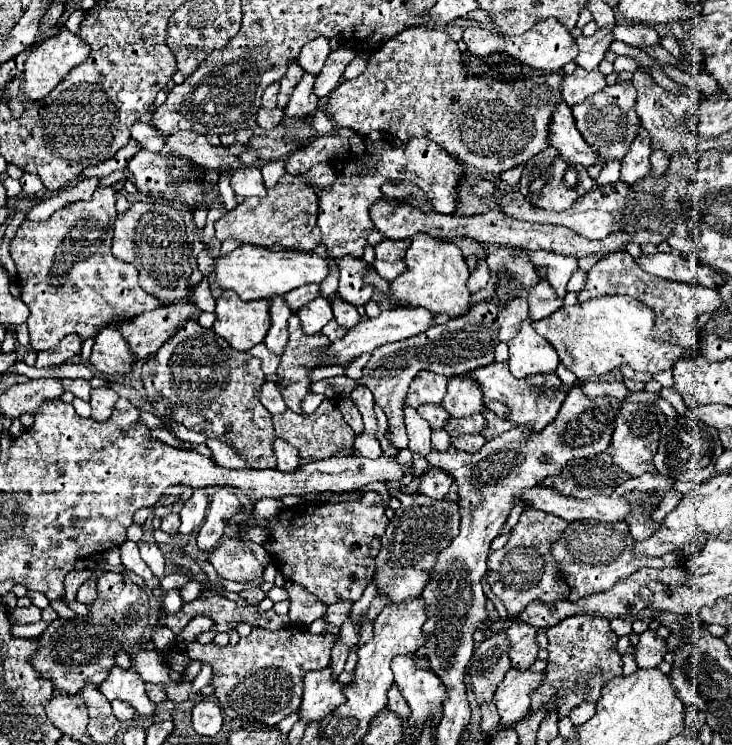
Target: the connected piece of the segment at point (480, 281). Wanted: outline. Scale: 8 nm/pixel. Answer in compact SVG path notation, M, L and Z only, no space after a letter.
M482 260L476 266L476 270L470 274L470 278L468 278L468 290L470 290L470 294L476 294L478 290L482 290L488 284L488 280L490 280L490 270L488 270L486 260Z

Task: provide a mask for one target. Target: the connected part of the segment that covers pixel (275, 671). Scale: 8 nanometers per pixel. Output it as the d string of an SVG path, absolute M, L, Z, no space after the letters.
M286 626L274 632L252 628L252 634L248 638L240 638L236 646L192 642L186 652L190 659L202 660L212 666L212 686L216 688L214 696L224 716L254 722L254 728L274 728L280 720L296 712L296 708L300 706L302 678L306 676L306 672L330 666L330 650L334 642L336 638L332 634L310 634L308 628L298 626Z

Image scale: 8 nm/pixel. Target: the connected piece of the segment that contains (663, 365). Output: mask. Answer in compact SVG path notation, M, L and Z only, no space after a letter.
M602 296L584 304L562 306L548 318L532 322L532 328L556 348L560 362L584 382L600 378L624 364L636 372L656 374L670 370L676 360L696 354L692 348L682 348L656 338L656 322L656 312L632 296Z

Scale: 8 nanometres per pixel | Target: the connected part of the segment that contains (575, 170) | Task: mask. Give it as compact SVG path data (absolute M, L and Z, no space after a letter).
M548 146L544 152L532 156L532 160L526 162L522 178L520 178L520 192L532 202L538 204L540 208L548 210L566 210L570 204L584 196L594 186L592 178L588 176L586 168L580 164L568 164L566 160L560 158L560 152L554 146Z

